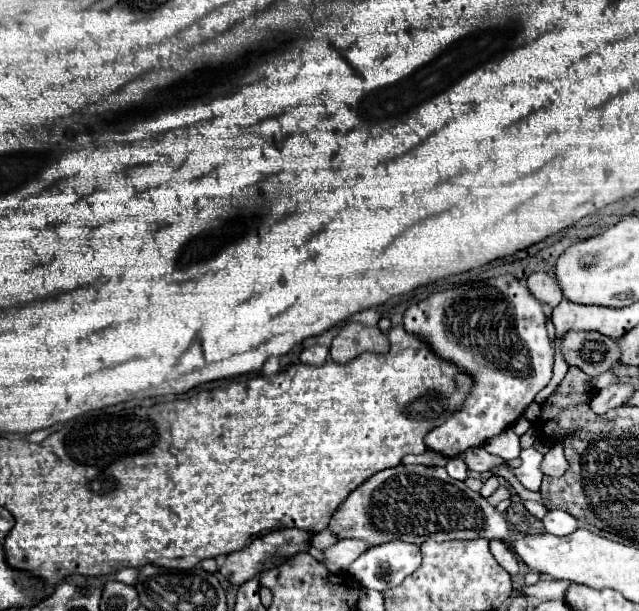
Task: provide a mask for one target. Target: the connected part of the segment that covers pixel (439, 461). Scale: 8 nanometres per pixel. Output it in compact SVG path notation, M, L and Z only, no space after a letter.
M426 450L424 454L420 454L420 456L414 456L414 454L410 454L410 456L406 456L404 460L402 460L404 464L426 464L426 466L446 466L446 462L448 462L448 458L444 458L442 454L438 454L438 452L432 452L432 450Z

